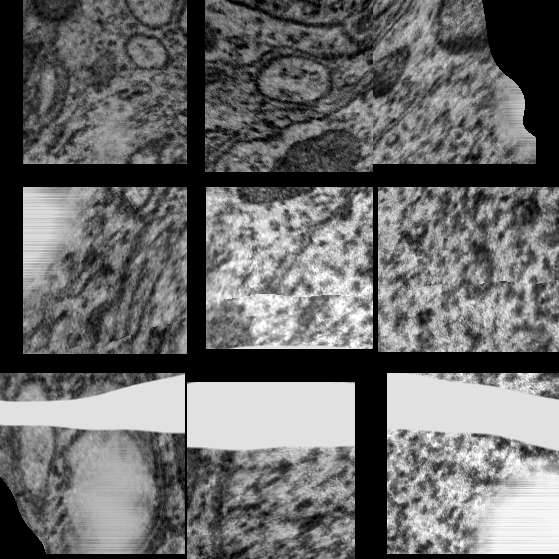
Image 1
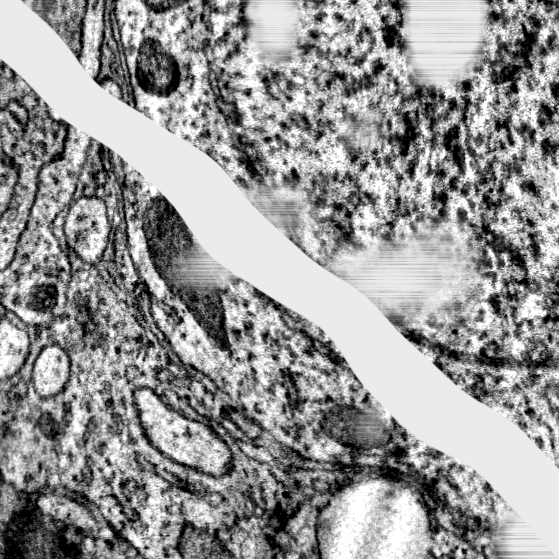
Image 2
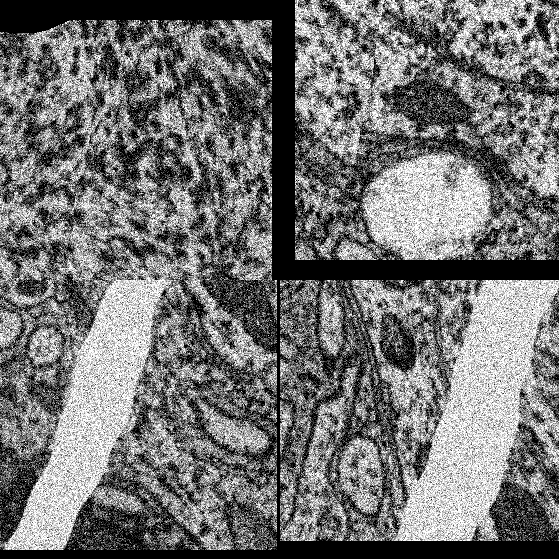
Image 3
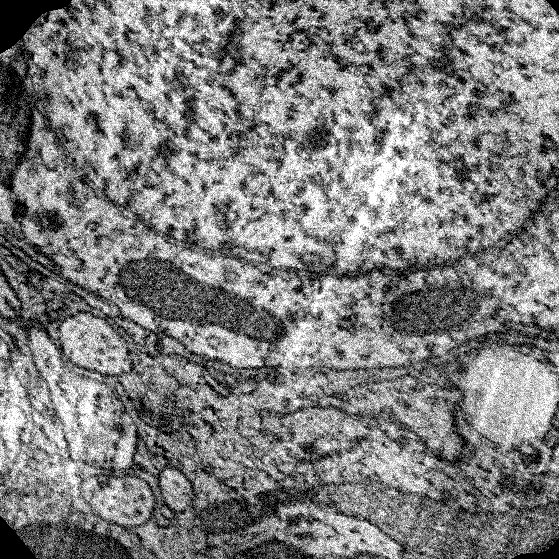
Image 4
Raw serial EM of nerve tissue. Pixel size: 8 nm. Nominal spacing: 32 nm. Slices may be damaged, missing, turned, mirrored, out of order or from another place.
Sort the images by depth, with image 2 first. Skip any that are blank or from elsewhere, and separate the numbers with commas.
2, 3, 1, 4

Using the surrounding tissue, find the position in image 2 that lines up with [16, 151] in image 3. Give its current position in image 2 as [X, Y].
[317, 83]

